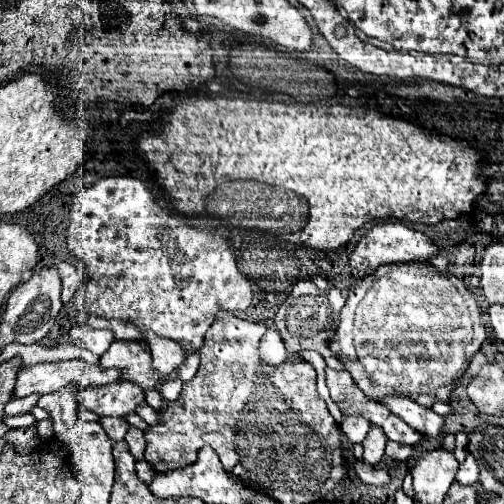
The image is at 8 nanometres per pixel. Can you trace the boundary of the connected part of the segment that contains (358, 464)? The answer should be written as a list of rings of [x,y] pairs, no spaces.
[[[355,461],[355,471],[357,471],[357,477],[365,483],[371,483],[371,485],[389,485],[391,483],[391,475],[387,469],[375,469],[371,465],[365,465],[363,461]]]

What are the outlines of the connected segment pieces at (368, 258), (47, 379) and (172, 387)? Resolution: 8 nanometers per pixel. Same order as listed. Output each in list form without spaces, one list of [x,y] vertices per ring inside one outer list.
[[[381,223],[367,231],[357,243],[349,257],[349,265],[359,275],[373,275],[381,263],[403,263],[403,261],[427,261],[439,255],[439,247],[421,231],[413,231],[403,223]]]
[[[79,359],[25,365],[17,373],[13,399],[27,397],[31,393],[37,395],[53,393],[67,383],[75,383],[79,389],[85,389],[89,385],[107,385],[109,381],[113,383],[117,379],[119,373],[115,369],[101,371],[97,365],[87,365]]]
[[[176,379],[171,381],[171,383],[167,383],[167,385],[159,385],[159,391],[161,391],[161,395],[163,395],[167,401],[175,401],[175,399],[179,397],[181,385],[183,385],[183,381]]]

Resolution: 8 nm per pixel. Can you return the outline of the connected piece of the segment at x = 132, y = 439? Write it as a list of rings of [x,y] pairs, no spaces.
[[[131,427],[129,433],[125,435],[125,441],[129,443],[129,451],[135,457],[135,461],[141,461],[143,459],[143,453],[145,453],[145,437],[143,437],[143,431],[139,431],[137,427]]]

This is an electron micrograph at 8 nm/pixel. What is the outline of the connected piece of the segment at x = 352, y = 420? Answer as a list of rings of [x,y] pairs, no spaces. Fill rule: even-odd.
[[[345,417],[341,423],[341,431],[351,443],[361,443],[371,431],[371,423],[367,423],[363,417]]]

